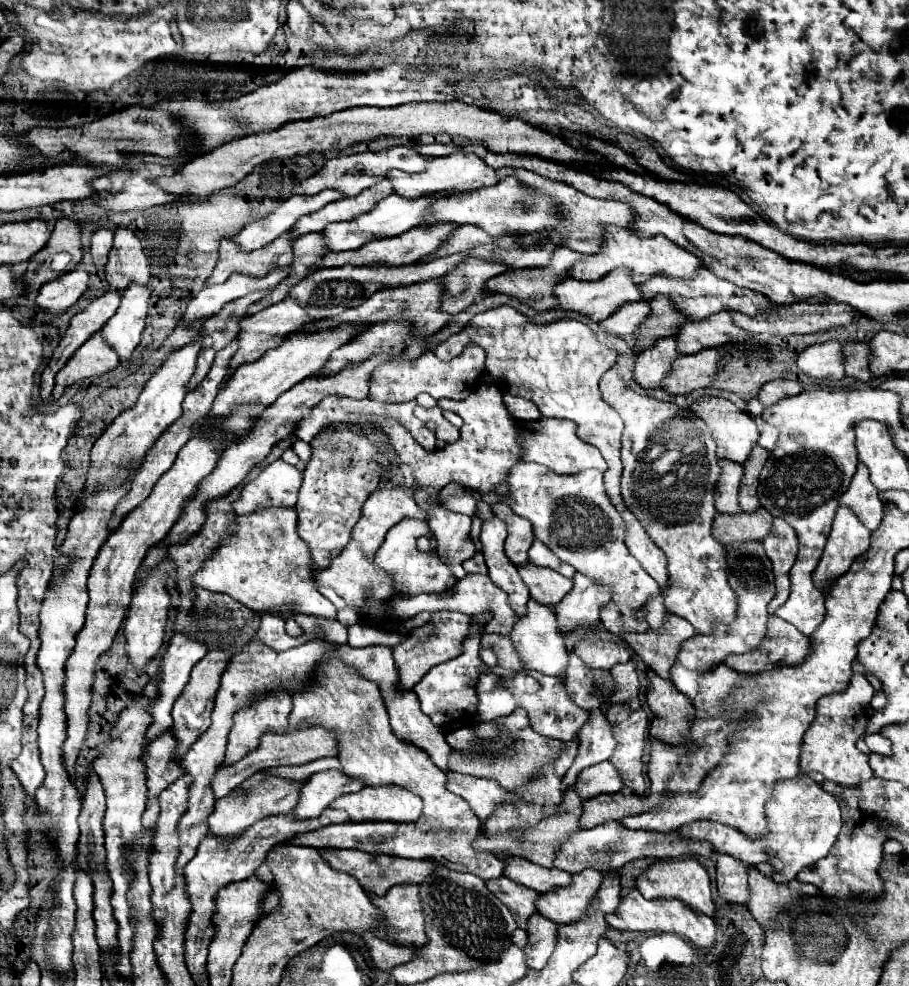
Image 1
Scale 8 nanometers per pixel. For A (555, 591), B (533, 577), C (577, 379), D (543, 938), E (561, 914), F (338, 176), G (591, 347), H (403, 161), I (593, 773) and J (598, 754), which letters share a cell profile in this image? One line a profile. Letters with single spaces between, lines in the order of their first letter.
A B
C G
D
E
F H
I
J

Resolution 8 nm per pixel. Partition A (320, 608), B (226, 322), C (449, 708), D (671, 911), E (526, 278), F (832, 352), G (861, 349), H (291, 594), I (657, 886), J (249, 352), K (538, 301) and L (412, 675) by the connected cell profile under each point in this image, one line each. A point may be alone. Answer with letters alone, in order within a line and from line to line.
A H
B
C
D
E K
F
G
I
J
L

